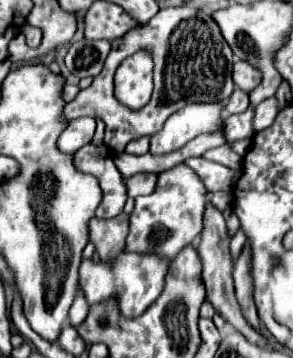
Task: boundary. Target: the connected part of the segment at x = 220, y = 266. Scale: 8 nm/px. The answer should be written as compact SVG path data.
M208 202L208 208L206 208L206 216L204 216L204 230L200 234L200 246L198 246L198 254L202 258L202 280L204 280L204 286L206 286L206 300L216 308L216 312L220 312L232 326L236 326L250 342L266 342L266 338L254 330L248 320L244 318L242 310L240 310L240 304L236 300L236 294L234 294L234 278L232 278L232 272L234 272L234 258L230 256L230 234L226 230L226 222L224 222L224 216L222 212L218 212L210 202Z

